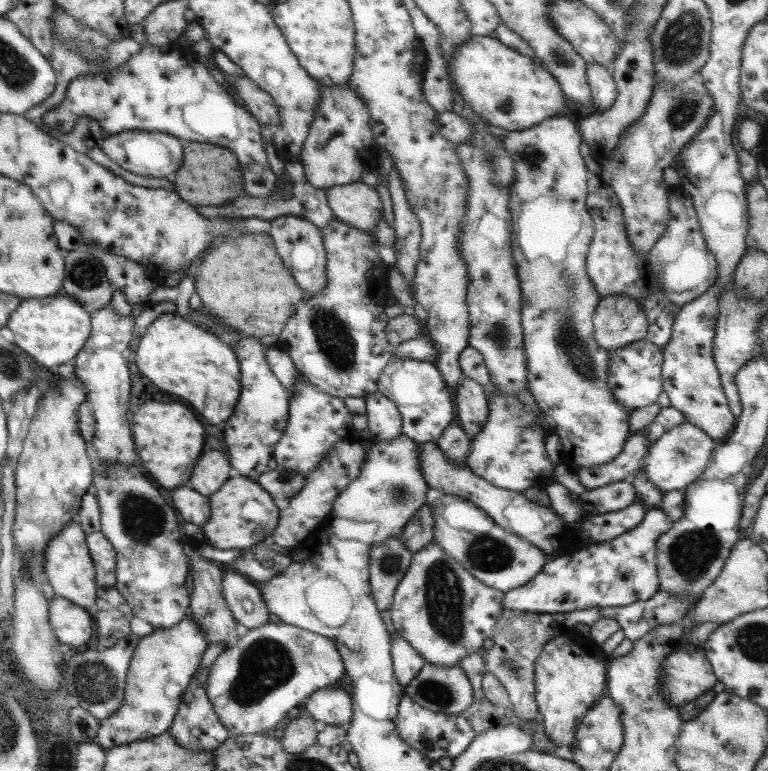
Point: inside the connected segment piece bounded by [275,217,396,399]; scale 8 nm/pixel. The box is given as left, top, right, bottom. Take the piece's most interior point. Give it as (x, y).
(336, 339)

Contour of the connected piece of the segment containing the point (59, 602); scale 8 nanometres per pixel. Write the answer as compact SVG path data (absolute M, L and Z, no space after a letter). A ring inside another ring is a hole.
M55 595L48 600L49 623L62 648L76 648L88 643L95 630L93 611Z

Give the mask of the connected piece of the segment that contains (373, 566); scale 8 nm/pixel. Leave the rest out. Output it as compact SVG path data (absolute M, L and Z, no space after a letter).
M399 534L374 544L369 552L369 581L377 609L389 610L398 583L413 561L413 554Z

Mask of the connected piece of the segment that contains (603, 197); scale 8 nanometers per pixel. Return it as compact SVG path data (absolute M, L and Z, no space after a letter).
M587 169L587 172L586 189L588 196L585 205L595 226L595 233L586 259L588 278L590 278L601 297L626 294L636 298L639 305L645 310L649 322L645 339L651 342L652 345L663 349L664 346L668 346L675 316L680 310L680 306L671 302L667 297L667 293L661 290L657 278L652 275L653 272L648 265L649 257L647 253L641 254L641 252L636 252L633 249L631 242L628 240L622 207L612 187L606 184L600 175L594 174L589 169Z

